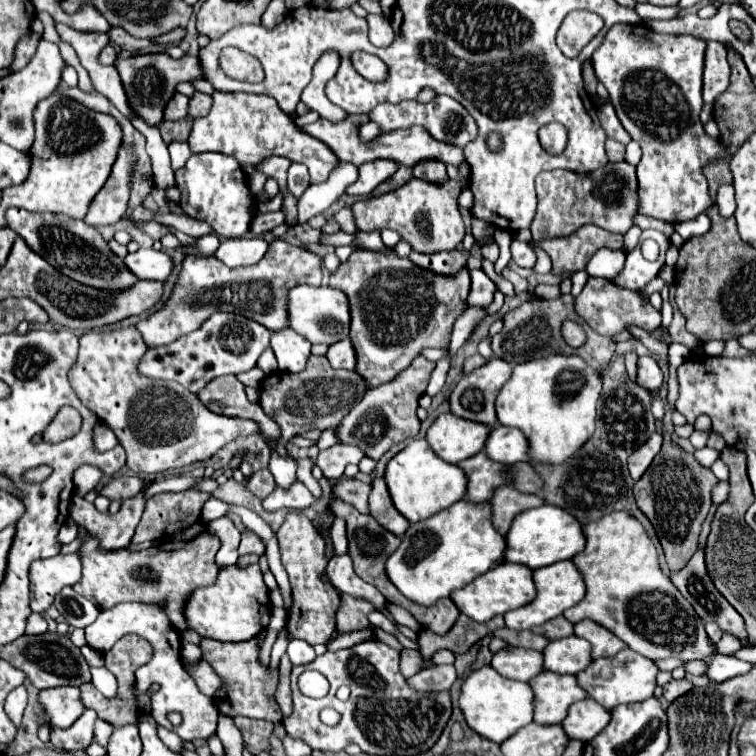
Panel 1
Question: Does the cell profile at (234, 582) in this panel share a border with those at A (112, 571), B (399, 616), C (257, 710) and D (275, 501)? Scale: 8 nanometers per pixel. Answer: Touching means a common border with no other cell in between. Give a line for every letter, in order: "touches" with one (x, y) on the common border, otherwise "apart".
A: touches (193, 591)
B: apart
C: touches (228, 641)
D: apart

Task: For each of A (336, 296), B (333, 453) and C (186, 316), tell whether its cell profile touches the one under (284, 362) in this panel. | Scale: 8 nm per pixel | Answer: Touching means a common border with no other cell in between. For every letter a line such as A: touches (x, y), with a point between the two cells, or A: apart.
A: touches (301, 334)
B: apart
C: touches (280, 329)

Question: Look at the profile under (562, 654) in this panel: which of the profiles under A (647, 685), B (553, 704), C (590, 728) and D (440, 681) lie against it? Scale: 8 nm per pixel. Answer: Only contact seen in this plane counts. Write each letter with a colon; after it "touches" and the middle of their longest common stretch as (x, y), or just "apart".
A: touches (584, 668)
B: touches (559, 672)
C: apart
D: apart

